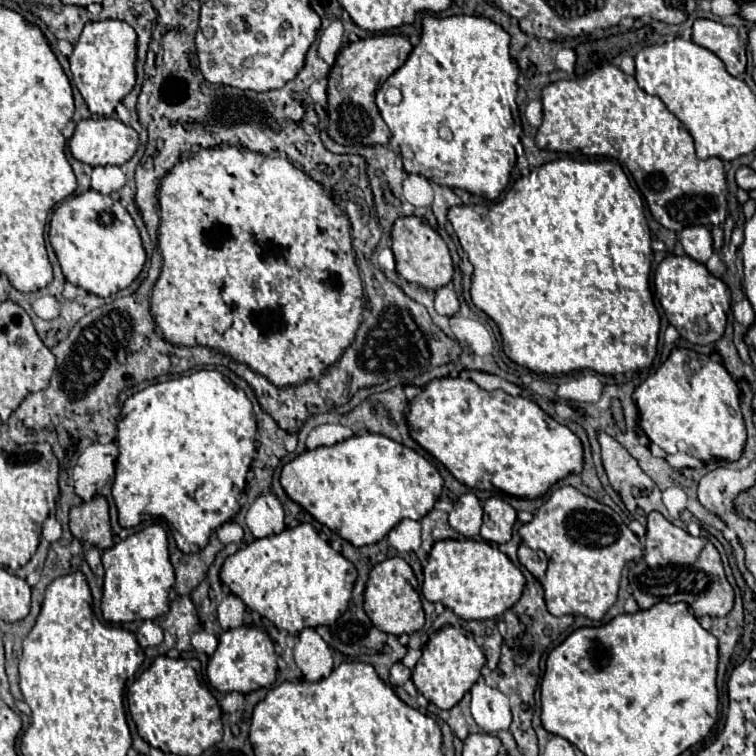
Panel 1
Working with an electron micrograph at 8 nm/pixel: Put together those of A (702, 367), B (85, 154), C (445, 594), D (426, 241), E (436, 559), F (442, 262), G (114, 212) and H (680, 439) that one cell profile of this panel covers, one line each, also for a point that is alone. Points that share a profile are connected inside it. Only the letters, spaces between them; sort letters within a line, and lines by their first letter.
A H
B
C E
D F
G

